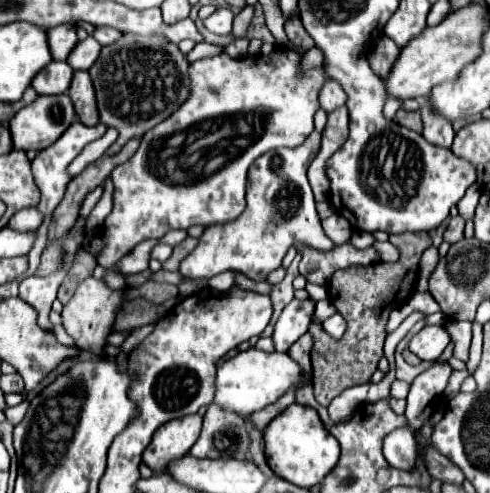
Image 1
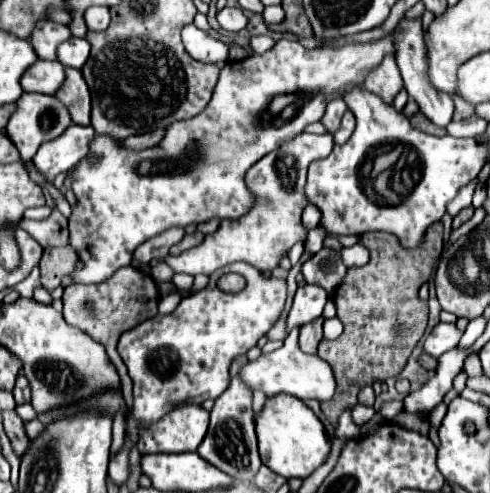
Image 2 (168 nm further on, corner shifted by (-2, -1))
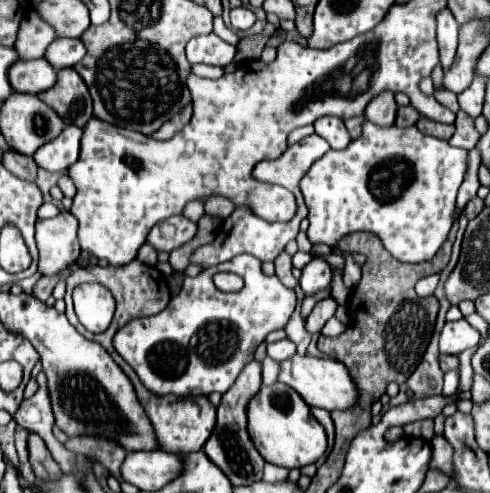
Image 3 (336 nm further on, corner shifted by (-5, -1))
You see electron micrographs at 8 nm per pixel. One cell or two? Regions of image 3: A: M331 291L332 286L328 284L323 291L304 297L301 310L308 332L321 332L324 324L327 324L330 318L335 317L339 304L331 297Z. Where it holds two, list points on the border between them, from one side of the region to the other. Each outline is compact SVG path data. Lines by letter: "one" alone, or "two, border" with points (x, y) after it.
A: two, border (330, 297), (327, 296), (320, 299), (304, 318)

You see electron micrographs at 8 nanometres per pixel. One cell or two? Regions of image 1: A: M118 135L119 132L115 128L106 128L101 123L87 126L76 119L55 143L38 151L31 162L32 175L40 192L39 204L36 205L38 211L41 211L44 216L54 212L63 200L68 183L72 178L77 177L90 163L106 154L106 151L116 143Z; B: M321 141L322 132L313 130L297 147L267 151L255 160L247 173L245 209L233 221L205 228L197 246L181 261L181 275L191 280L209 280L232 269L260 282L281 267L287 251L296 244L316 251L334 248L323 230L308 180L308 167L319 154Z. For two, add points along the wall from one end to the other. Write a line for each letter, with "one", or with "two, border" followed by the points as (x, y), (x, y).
A: two, border (107, 128), (101, 136), (92, 140), (66, 167), (66, 173), (71, 178)
B: one

